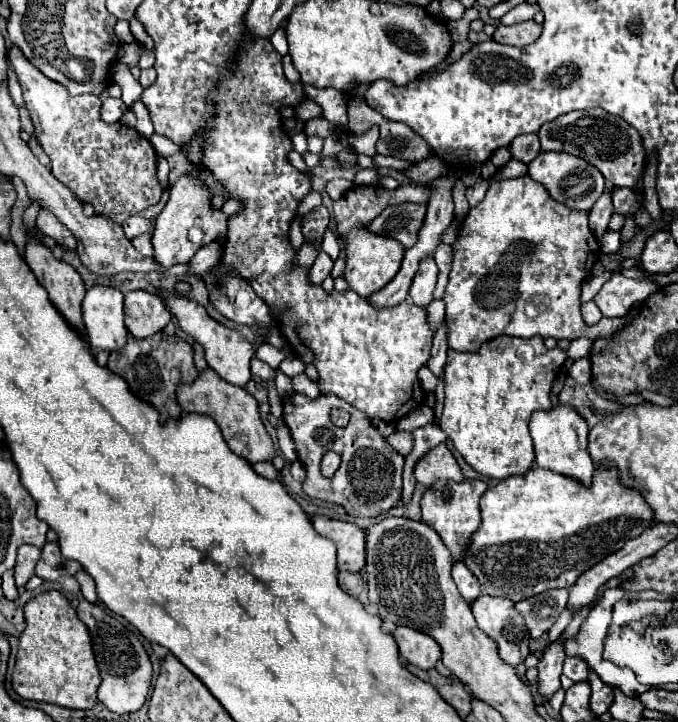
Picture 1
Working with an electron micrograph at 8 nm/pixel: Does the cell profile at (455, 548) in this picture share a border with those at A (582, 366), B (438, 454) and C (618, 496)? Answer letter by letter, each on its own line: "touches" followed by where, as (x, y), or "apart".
A: apart
B: touches (445, 479)
C: touches (479, 525)

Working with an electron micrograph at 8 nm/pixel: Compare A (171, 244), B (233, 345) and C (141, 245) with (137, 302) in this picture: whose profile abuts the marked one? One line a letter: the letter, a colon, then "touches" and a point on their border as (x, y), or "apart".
A: apart
B: touches (167, 306)
C: apart

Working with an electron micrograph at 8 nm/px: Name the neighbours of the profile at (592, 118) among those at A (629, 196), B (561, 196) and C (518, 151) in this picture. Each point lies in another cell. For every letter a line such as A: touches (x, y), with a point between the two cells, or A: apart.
A: touches (621, 186)
B: touches (580, 159)
C: touches (539, 141)

